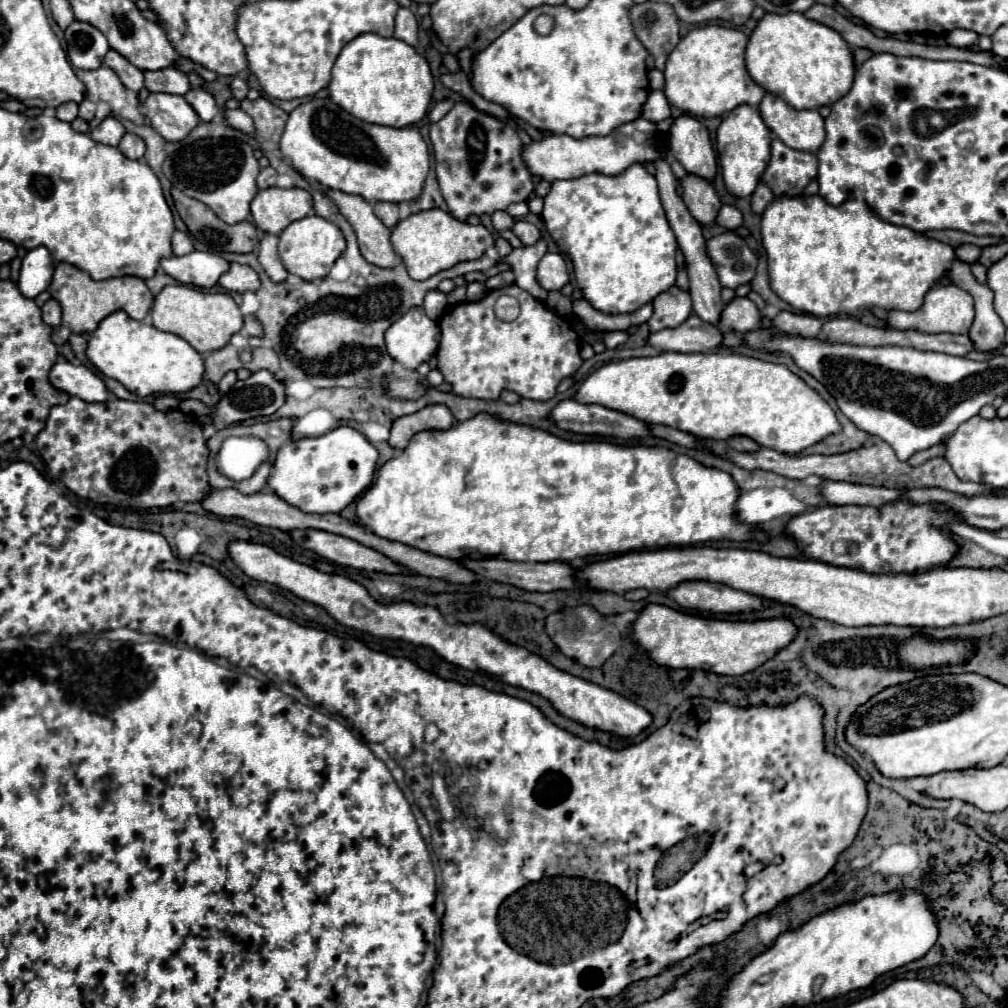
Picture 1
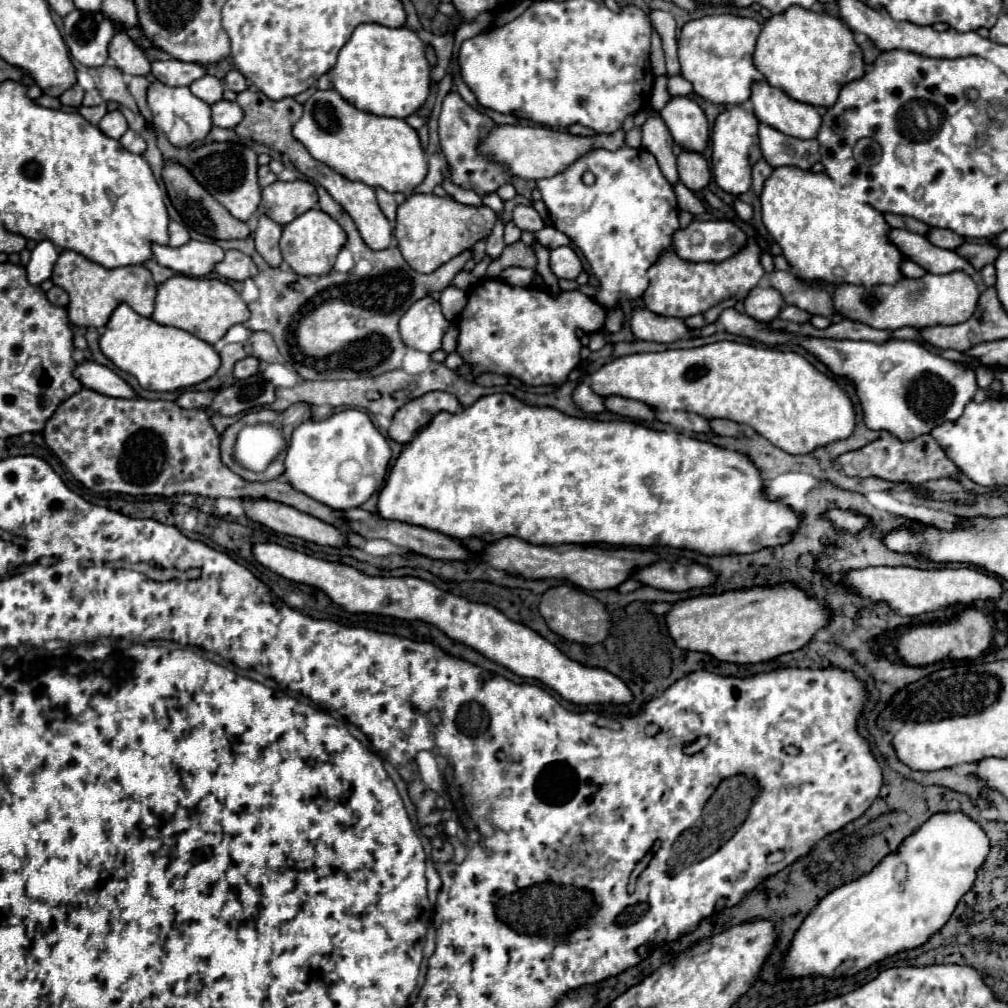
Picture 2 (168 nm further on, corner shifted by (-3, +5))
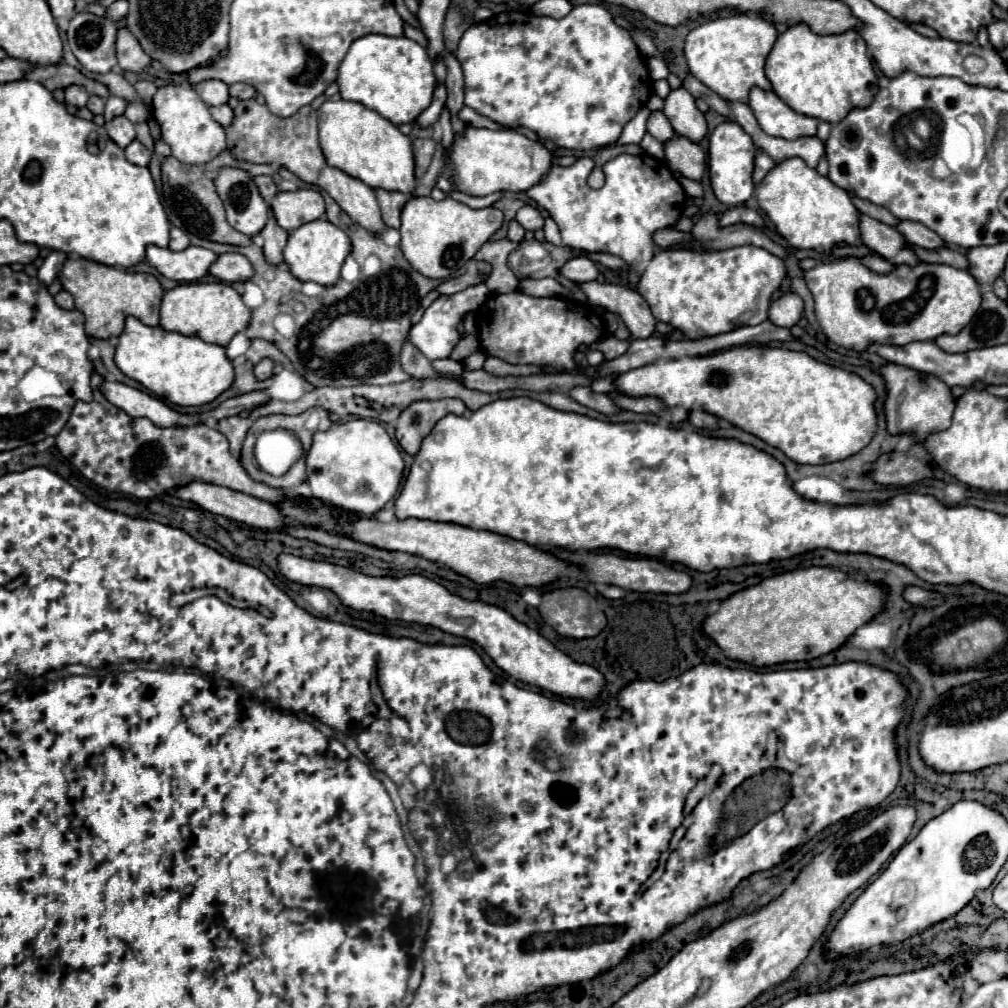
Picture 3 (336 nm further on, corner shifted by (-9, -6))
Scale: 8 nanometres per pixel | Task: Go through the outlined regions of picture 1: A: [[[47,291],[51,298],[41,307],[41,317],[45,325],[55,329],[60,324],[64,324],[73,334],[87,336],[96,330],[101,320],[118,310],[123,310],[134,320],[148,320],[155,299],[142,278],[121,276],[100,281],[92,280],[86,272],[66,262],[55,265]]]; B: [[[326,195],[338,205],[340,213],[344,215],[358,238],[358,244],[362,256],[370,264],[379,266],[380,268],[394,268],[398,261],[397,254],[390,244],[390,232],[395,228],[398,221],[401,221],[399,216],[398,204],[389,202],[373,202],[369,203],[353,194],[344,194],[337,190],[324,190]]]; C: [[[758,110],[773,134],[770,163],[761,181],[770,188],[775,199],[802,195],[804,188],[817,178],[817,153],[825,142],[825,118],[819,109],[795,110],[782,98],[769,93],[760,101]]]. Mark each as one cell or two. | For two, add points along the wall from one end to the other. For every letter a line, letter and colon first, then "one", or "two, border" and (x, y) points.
A: two, border (51, 297), (60, 306), (61, 323)
B: two, border (372, 203), (373, 213), (391, 229)
C: two, border (773, 137), (777, 137), (795, 149), (810, 151), (816, 155)

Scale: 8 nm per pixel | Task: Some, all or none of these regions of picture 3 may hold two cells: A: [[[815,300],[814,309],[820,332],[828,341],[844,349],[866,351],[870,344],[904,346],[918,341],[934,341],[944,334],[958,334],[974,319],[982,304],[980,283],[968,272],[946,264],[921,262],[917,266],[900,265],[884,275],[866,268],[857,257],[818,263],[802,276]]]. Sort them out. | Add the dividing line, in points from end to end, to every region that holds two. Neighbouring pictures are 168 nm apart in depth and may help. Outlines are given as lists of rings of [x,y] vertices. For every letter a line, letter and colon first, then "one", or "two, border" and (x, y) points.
A: one

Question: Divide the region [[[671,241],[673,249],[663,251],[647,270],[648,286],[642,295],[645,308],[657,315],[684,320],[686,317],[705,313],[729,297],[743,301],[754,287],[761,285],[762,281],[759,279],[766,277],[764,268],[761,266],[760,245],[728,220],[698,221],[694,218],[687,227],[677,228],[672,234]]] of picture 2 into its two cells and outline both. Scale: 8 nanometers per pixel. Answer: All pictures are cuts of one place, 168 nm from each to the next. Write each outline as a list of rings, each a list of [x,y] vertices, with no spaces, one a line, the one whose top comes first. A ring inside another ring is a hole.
[[[694,218],[687,227],[677,228],[675,233],[672,234],[671,241],[672,248],[679,257],[682,257],[685,261],[700,263],[720,262],[721,259],[728,259],[744,247],[747,238],[746,233],[728,220],[698,221]]]
[[[747,238],[747,243],[740,251],[720,262],[695,263],[685,261],[674,249],[663,251],[647,270],[648,286],[642,295],[645,308],[657,315],[684,320],[686,317],[705,313],[729,297],[743,301],[754,287],[761,285],[762,281],[759,279],[766,277],[761,266],[761,252],[760,245],[751,238]]]

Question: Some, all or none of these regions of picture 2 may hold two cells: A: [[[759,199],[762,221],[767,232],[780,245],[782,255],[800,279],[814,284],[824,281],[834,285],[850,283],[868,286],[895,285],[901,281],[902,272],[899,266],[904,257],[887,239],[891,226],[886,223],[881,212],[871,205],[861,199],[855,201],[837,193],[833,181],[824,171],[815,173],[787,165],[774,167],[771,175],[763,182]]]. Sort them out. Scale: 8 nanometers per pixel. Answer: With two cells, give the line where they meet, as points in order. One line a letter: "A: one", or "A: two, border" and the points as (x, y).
A: one

